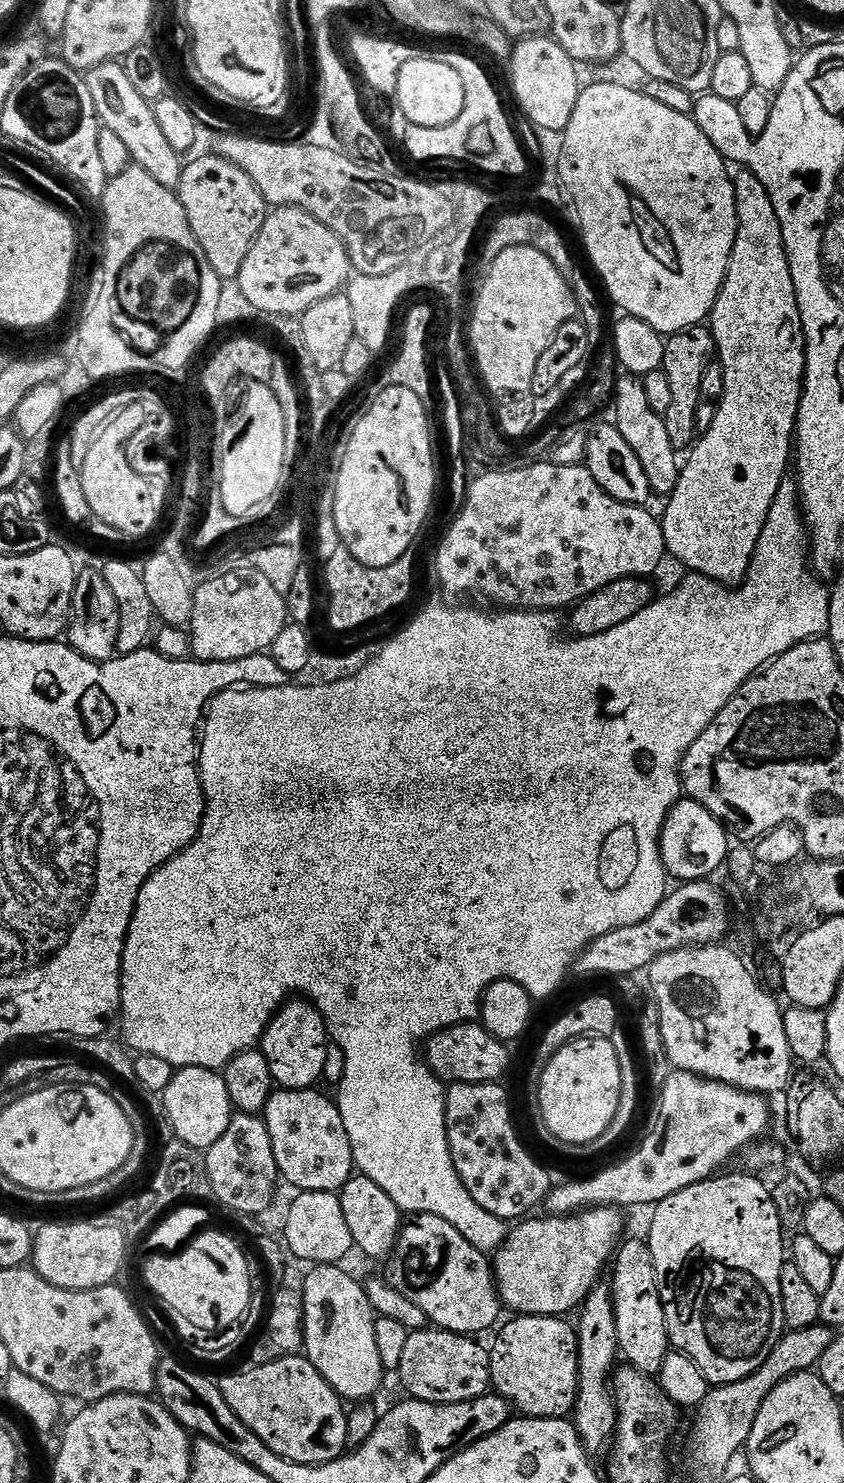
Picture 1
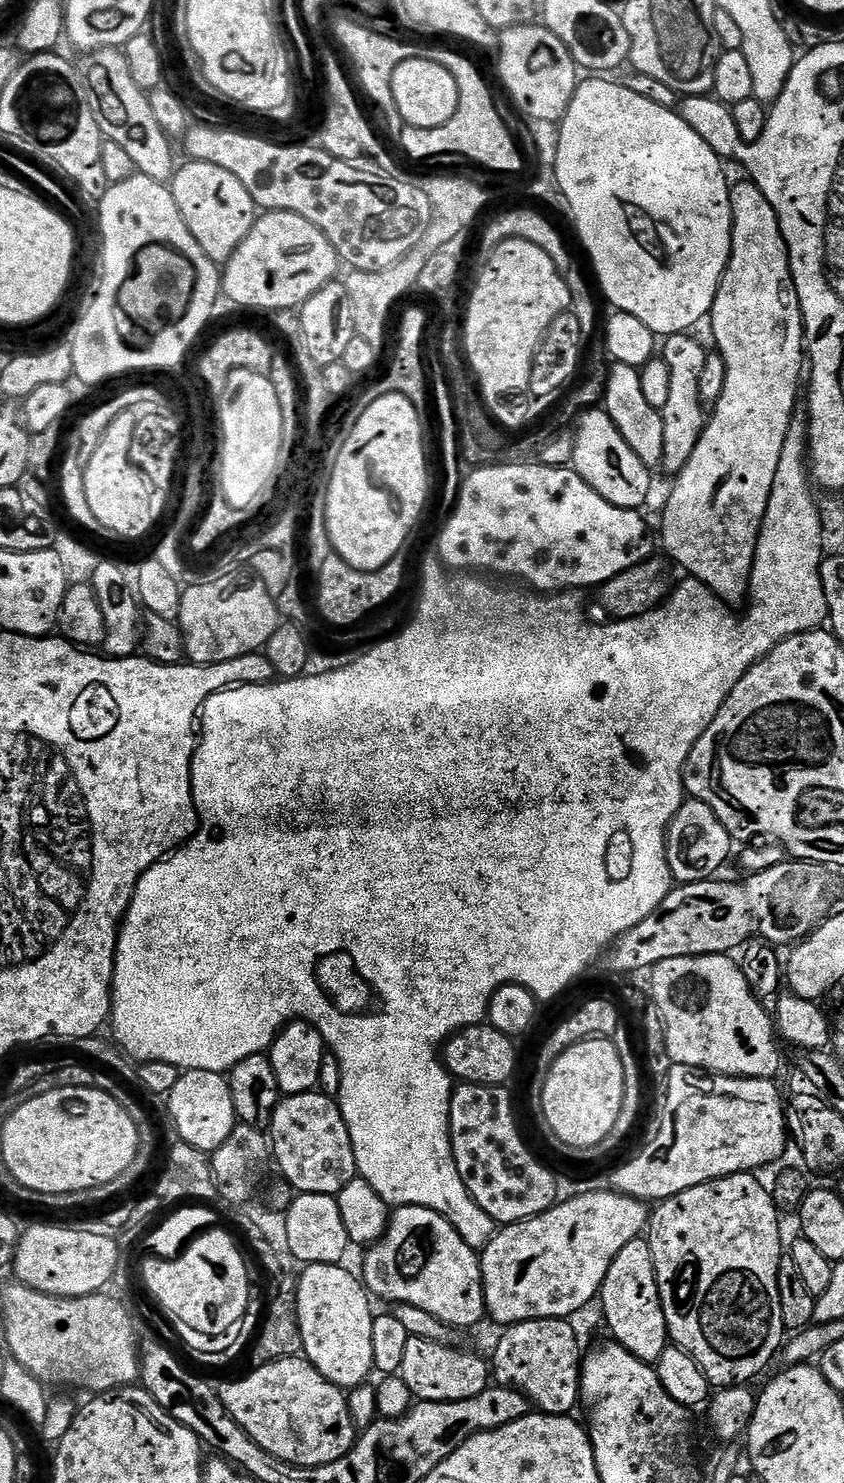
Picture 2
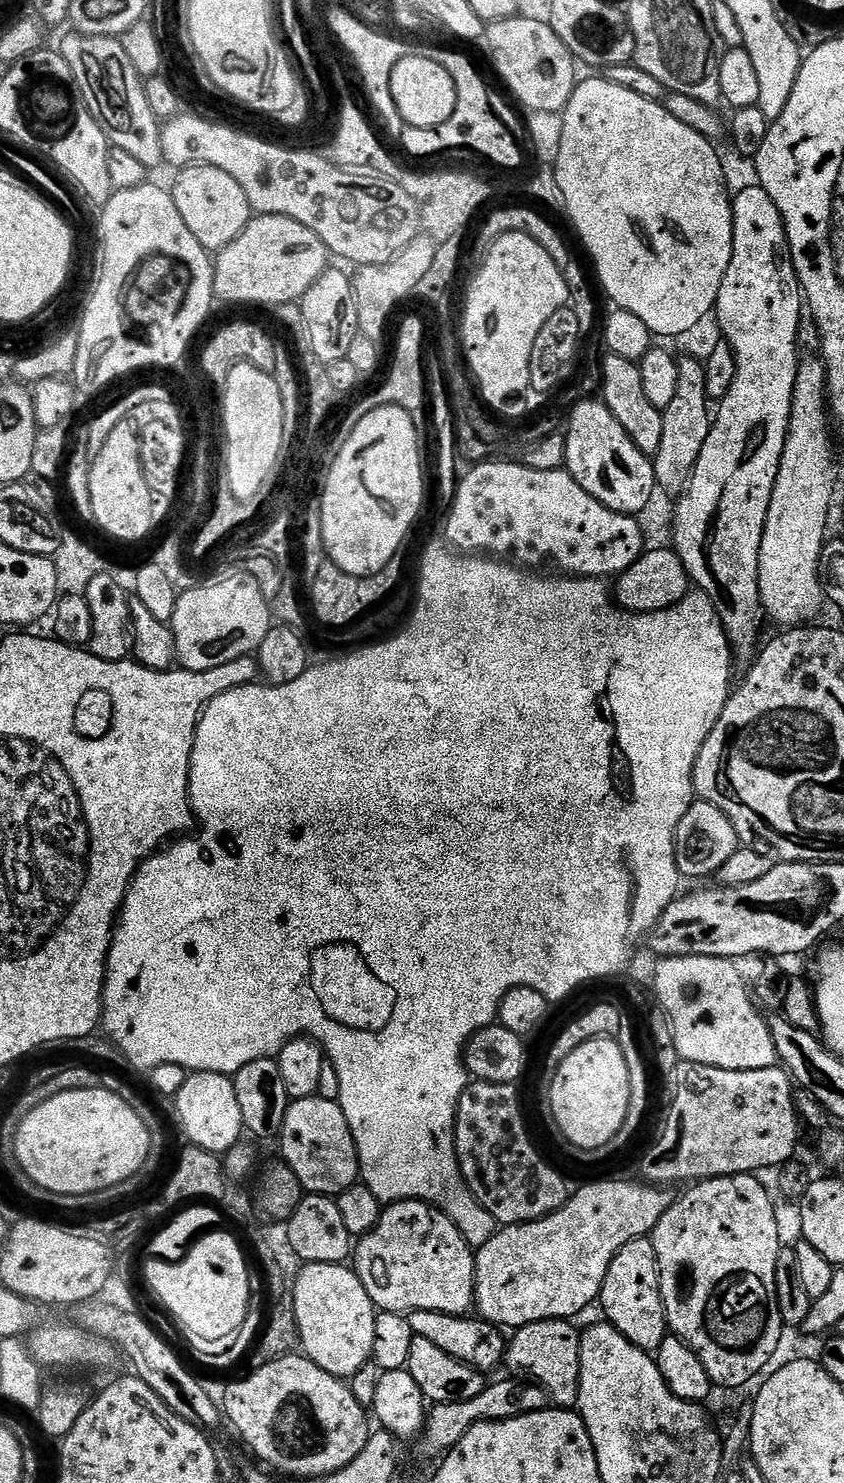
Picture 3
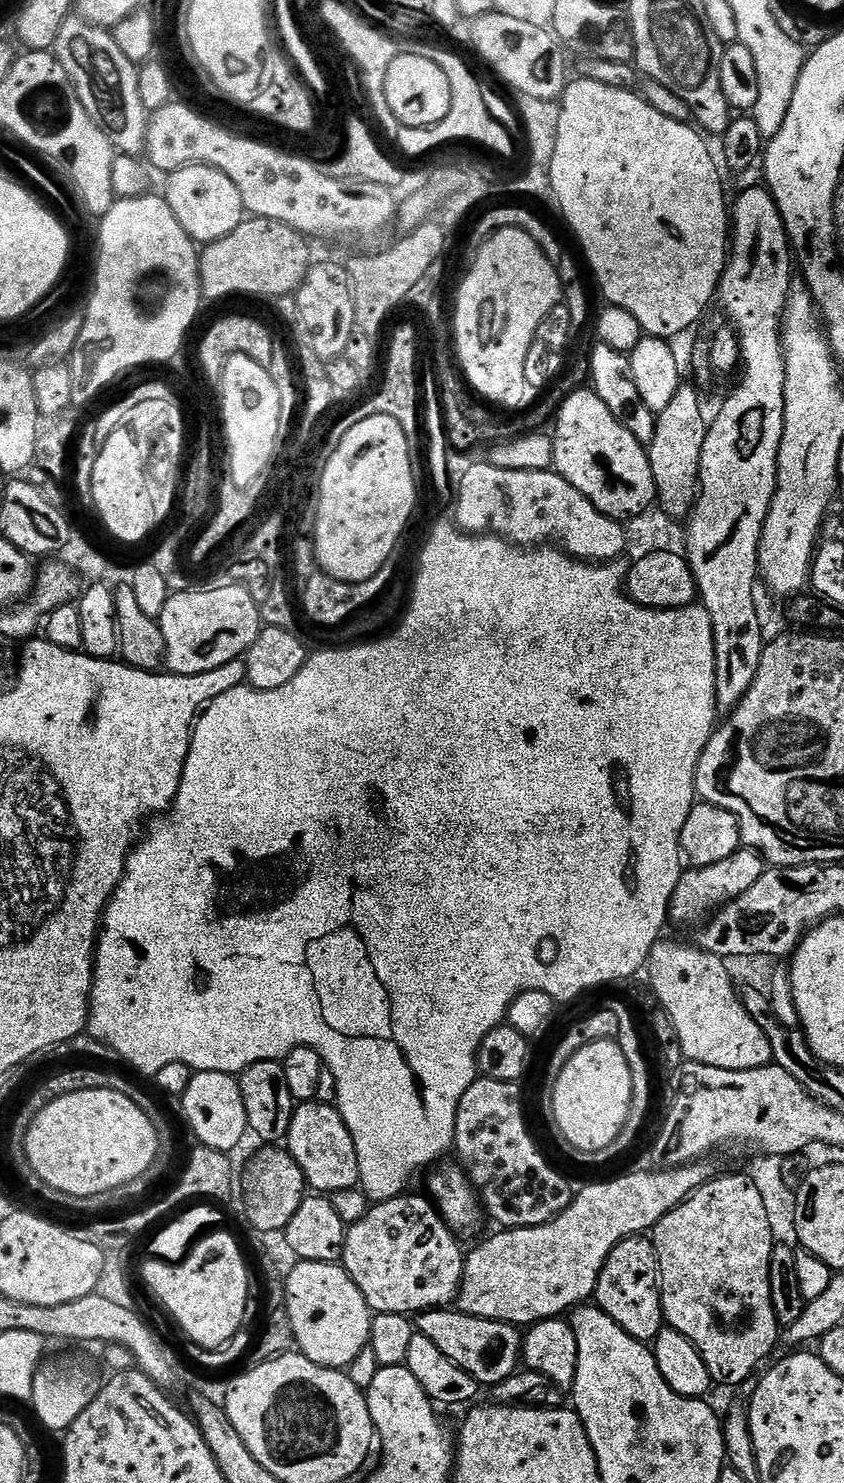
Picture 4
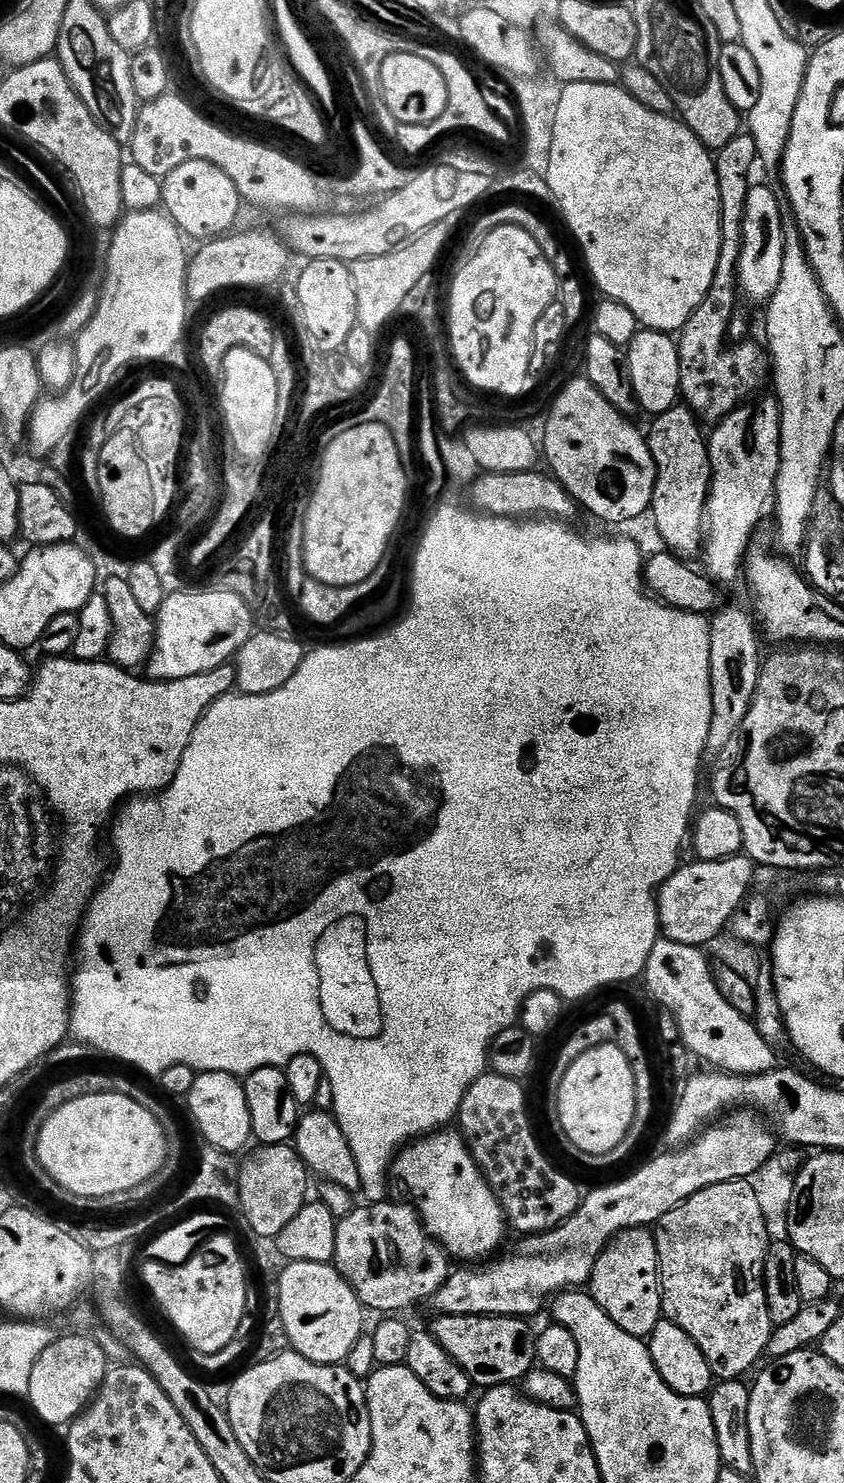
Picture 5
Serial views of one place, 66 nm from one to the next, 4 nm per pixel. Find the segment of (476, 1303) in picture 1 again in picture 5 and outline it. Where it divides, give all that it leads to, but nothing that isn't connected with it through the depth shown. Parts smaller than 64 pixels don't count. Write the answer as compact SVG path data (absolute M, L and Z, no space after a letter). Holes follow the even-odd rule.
M365 1203L364 1208L353 1207L350 1214L339 1217L336 1221L338 1238L334 1242L336 1259L334 1267L340 1271L342 1279L356 1292L365 1309L380 1314L400 1314L403 1308L412 1308L415 1304L431 1301L450 1275L450 1257L444 1247L433 1236L429 1236L420 1220L420 1214L411 1203L383 1204Z

